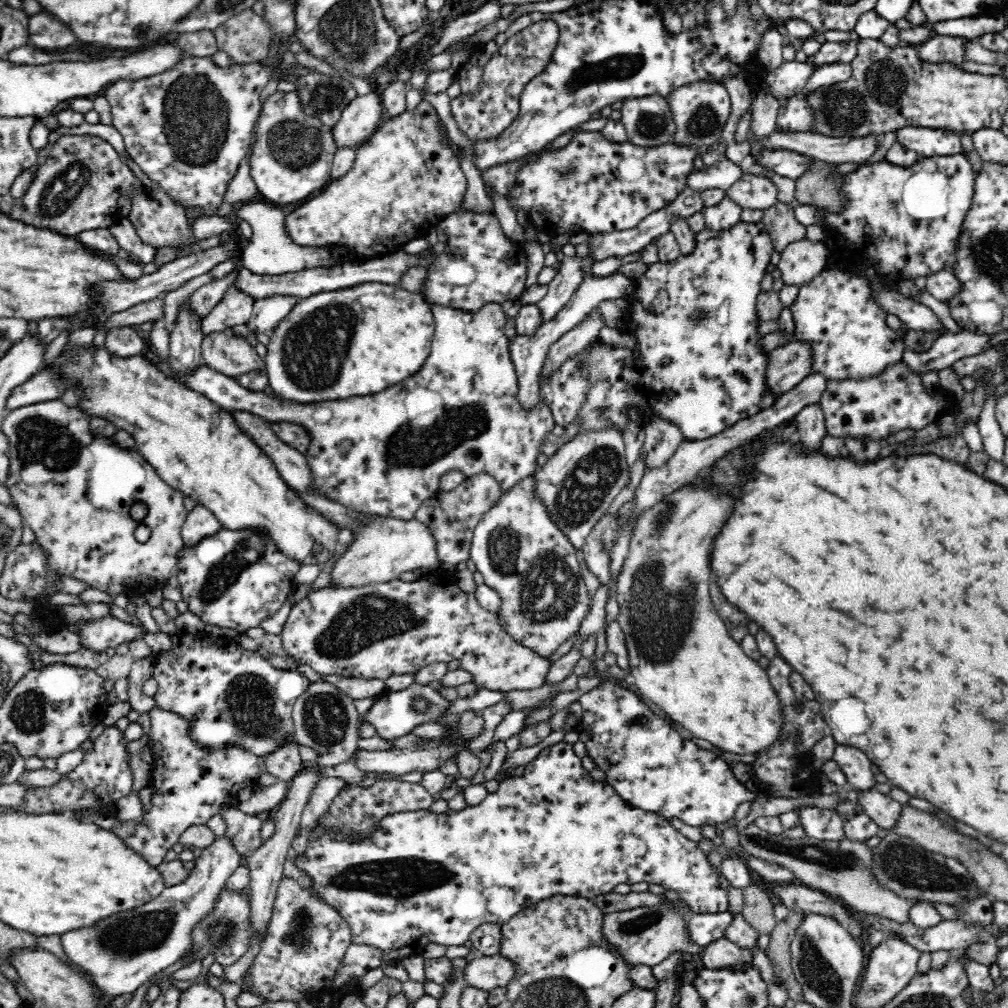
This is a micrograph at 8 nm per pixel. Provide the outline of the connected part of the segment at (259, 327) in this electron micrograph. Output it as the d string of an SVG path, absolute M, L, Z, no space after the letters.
M274 294L264 299L255 299L247 326L254 333L270 333L290 314L299 301L295 296Z

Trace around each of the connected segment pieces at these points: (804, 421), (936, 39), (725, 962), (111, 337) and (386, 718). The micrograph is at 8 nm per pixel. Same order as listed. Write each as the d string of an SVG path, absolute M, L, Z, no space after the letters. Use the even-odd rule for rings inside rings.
M820 403L805 406L796 416L798 435L795 439L802 443L808 451L818 451L821 448L822 439L826 436L826 423L824 423L824 411Z
M933 34L921 44L916 45L917 53L926 62L938 64L949 61L959 65L965 61L964 47L969 41L967 38Z
M726 937L707 944L700 955L705 967L710 970L750 967L754 962L750 949L740 948Z
M135 326L114 327L106 334L105 348L116 357L132 357L144 354L144 340L140 338Z
M412 684L406 690L392 692L386 690L380 695L380 698L374 702L374 706L361 717L362 723L368 723L374 727L376 735L384 740L400 738L411 734L418 726L427 723L436 723L438 717L442 717L447 709L451 708L451 702L443 698L434 687L430 685L423 686L422 684ZM418 696L426 696L430 700L430 708L426 715L417 715L412 708L412 700Z

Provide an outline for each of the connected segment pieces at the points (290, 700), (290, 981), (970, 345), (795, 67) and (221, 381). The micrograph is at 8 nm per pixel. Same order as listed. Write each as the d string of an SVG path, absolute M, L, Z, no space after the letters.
M203 631L194 634L175 633L171 636L171 641L172 645L168 651L154 657L153 677L158 681L159 687L154 696L156 706L189 721L195 728L192 741L200 748L216 750L224 745L238 746L255 756L265 758L274 750L282 748L284 741L296 741L292 719L293 705L311 684L302 672L296 668L272 667L258 651L246 650L227 637L213 639Z
M283 876L277 888L267 936L247 977L240 982L241 990L249 990L266 1001L274 1002L307 999L316 1002L322 996L330 996L335 1002L352 992L361 997L365 992L360 985L362 977L352 977L339 989L332 987L332 980L342 967L344 954L353 943L349 930L350 927L334 907L298 880Z
M961 329L957 333L946 332L940 336L928 352L912 352L905 348L901 358L910 371L921 376L929 370L938 372L962 358L976 356L985 351L995 340L996 334L980 334Z
M784 60L778 68L771 70L766 76L768 94L772 94L776 99L781 99L803 92L805 84L815 70L816 66L813 66L811 62Z
M490 303L484 305L477 311L470 312L465 310L453 309L452 307L442 306L441 304L431 304L432 314L435 320L435 333L431 344L431 352L427 356L424 364L410 377L406 377L402 382L390 385L388 388L376 394L369 394L366 396L350 397L347 399L340 399L339 401L320 401L317 403L296 403L277 396L268 396L263 391L251 391L242 387L237 378L230 378L225 374L216 372L209 366L200 366L198 370L178 376L169 366L168 362L160 360L156 363L158 369L168 377L172 377L180 381L180 383L202 393L206 398L212 400L217 405L224 407L228 412L232 411L250 411L260 417L264 417L267 421L278 422L286 421L291 423L300 424L310 433L310 446L306 450L306 458L308 459L308 466L310 467L312 479L316 483L316 489L321 490L328 500L337 502L342 506L349 509L357 510L357 512L369 513L372 515L380 515L383 517L399 518L402 520L412 520L415 518L416 511L420 508L427 498L430 498L437 491L441 478L450 470L458 470L466 479L475 476L476 474L485 473L492 476L500 485L502 490L512 489L518 482L524 478L533 476L533 472L537 467L536 458L541 452L540 447L542 440L547 437L548 432L552 432L555 425L553 414L546 403L540 401L538 406L524 410L518 402L517 396L519 393L519 382L517 379L516 369L514 363L510 358L509 343L510 338L506 337L504 333L504 324L506 324L506 314L502 309L501 303Z

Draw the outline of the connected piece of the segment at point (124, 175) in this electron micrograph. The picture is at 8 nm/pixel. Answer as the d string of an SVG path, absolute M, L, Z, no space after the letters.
M62 135L52 140L50 145L45 148L45 157L40 160L38 164L38 168L35 172L35 176L32 182L29 184L28 188L26 188L26 192L18 198L18 201L14 201L14 206L12 208L11 218L15 219L18 222L24 223L24 225L35 227L36 229L48 229L58 231L64 236L76 236L80 234L80 232L85 232L86 230L93 229L108 229L112 226L112 222L117 214L116 206L118 202L118 198L124 194L124 192L132 192L134 190L134 186L136 184L140 185L140 179L138 179L132 169L126 165L126 163L122 162L120 157L118 157L118 153L110 143L107 143L104 139L94 136L94 135Z

